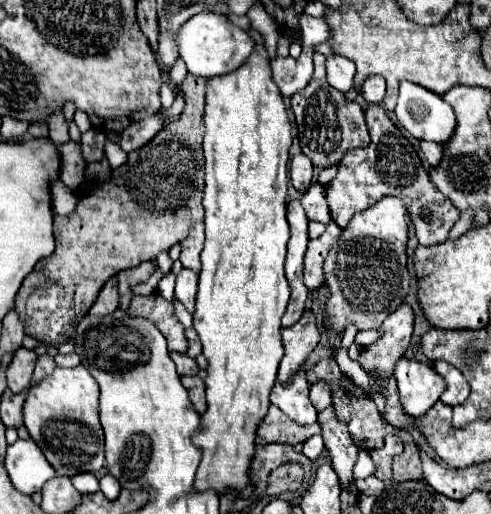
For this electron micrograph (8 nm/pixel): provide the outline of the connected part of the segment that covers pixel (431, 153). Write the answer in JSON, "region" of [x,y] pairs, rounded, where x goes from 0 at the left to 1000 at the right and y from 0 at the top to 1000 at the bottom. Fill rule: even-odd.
{"region":[[[857,276],[857,292],[870,307],[870,315],[878,323],[894,323],[898,319],[898,307],[902,307],[902,284],[898,280],[886,280],[886,276]]]}

